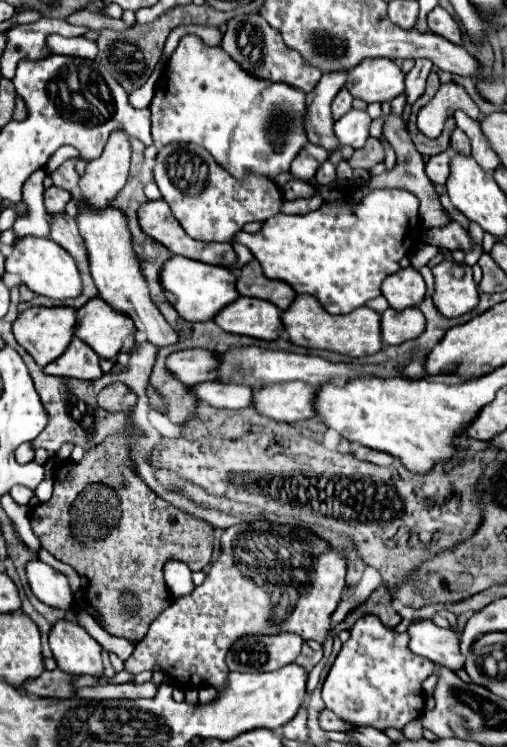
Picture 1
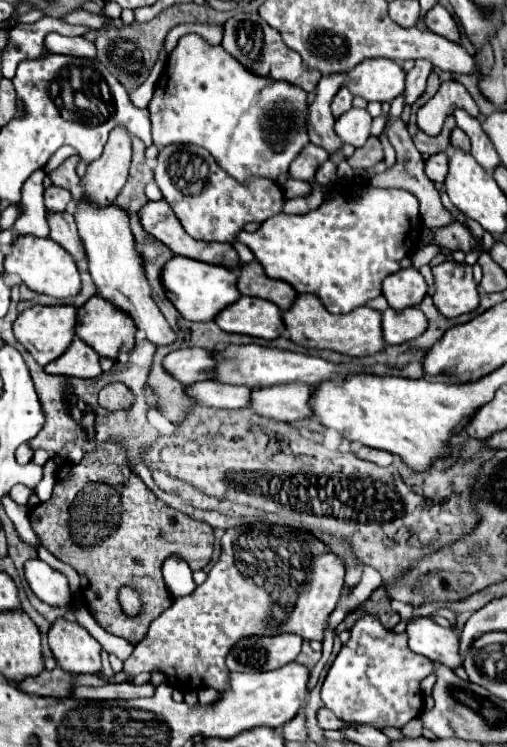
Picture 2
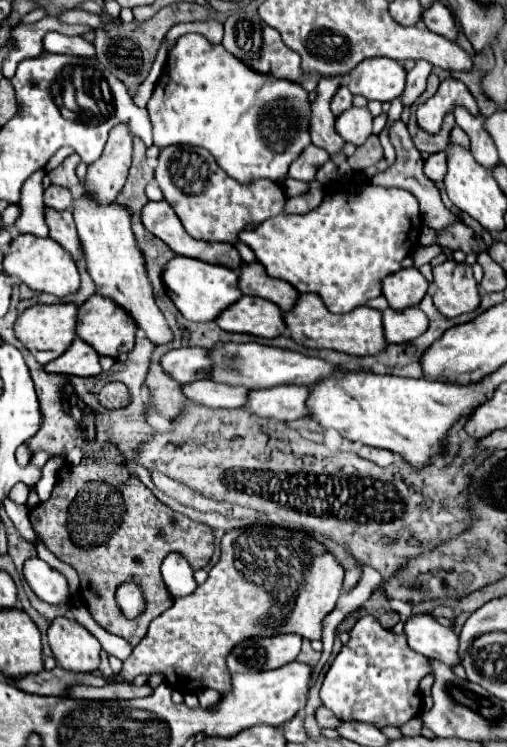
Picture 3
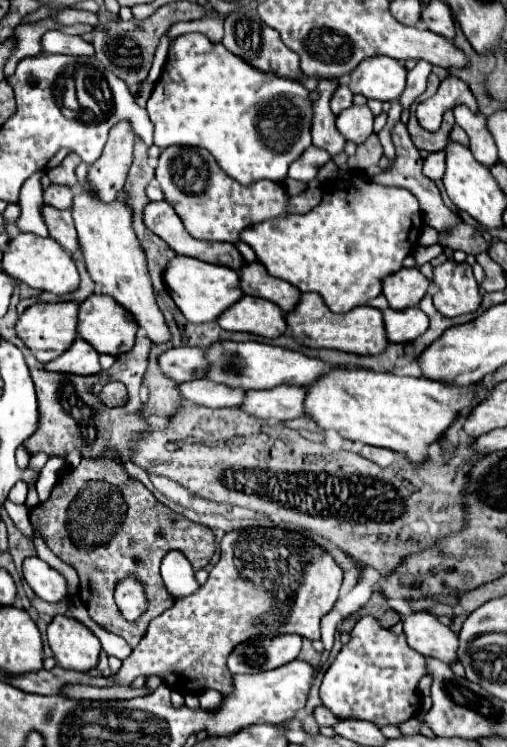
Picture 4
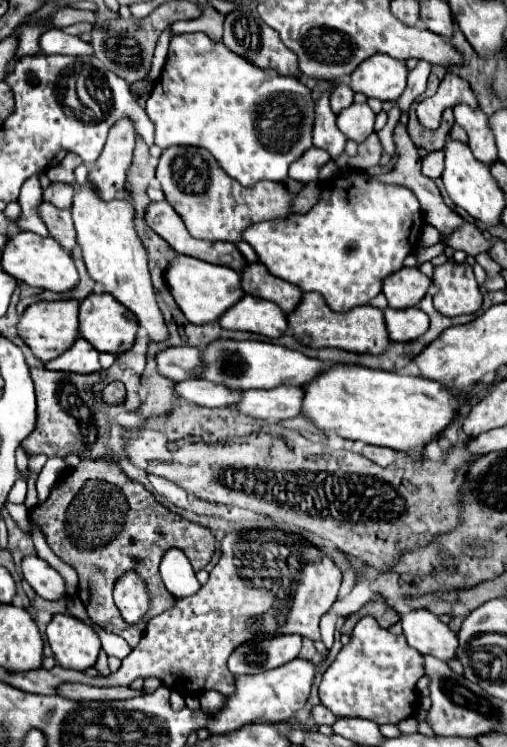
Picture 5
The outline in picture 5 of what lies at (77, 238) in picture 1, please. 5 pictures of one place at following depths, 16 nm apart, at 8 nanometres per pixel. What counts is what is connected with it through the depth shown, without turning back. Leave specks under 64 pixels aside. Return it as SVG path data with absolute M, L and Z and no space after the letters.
M42 202L40 204L40 216L42 216L44 224L50 230L50 236L56 238L66 250L74 252L74 248L76 248L76 232L74 232L74 222L72 222L70 210L52 208L52 204Z

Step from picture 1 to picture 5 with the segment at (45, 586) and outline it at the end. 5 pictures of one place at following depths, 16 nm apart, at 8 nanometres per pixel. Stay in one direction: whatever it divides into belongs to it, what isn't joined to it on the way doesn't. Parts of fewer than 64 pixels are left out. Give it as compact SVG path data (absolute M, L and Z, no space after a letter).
M28 556L22 560L22 574L26 582L32 586L32 590L44 600L56 602L68 596L64 578L38 556Z

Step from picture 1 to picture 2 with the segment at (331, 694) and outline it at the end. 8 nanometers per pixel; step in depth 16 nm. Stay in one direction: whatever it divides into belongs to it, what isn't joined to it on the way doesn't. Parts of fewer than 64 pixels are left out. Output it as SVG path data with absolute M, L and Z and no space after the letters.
M366 614L354 624L354 628L350 630L350 640L342 646L340 654L336 656L336 660L322 684L322 700L324 700L326 708L332 710L344 722L372 724L378 730L384 730L388 726L402 728L412 718L420 716L420 712L424 708L420 682L432 672L434 672L434 664L428 658L418 656L408 648L406 634L396 634L394 630L384 628L376 616Z

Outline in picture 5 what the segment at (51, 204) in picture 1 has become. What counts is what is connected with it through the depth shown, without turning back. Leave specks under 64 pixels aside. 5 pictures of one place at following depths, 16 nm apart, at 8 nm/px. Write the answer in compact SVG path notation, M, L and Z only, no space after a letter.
M50 184L44 190L44 200L54 204L56 208L70 208L72 196L74 196L74 190L68 184Z

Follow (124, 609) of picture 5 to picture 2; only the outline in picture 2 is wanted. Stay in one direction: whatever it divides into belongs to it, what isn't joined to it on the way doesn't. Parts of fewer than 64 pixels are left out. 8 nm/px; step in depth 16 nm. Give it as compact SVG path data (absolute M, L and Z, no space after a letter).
M122 588L120 590L120 604L122 604L126 614L134 616L136 612L140 612L140 596L138 596L138 592L132 590L132 588Z

